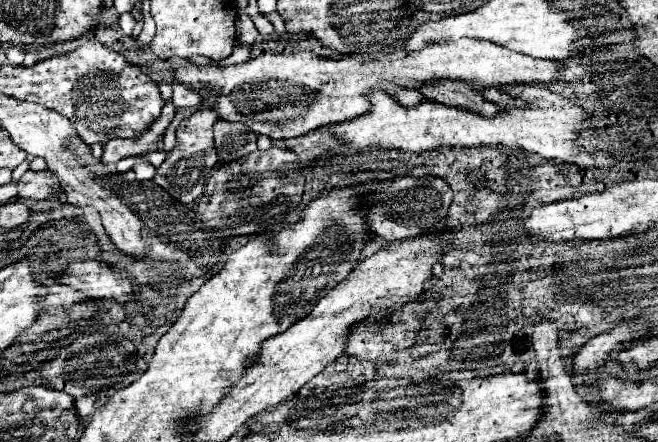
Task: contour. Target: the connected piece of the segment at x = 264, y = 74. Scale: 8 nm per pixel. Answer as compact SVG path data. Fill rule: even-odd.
M462 38L458 42L448 42L448 44L430 44L418 52L392 52L384 56L374 56L371 54L355 54L343 59L322 58L314 52L304 52L296 56L282 56L282 54L270 54L264 52L258 58L252 58L244 64L236 66L196 66L196 64L186 64L180 66L174 76L176 82L182 82L186 86L192 86L196 90L212 90L220 92L218 102L214 110L222 120L230 122L244 122L252 132L256 134L266 134L272 140L280 138L296 138L302 136L310 130L316 130L320 126L330 126L330 124L340 124L348 118L356 118L368 110L368 98L364 94L374 88L382 88L384 82L394 82L398 78L410 78L414 82L422 84L432 84L438 80L460 80L478 90L488 102L500 107L516 106L530 107L528 102L520 99L513 99L504 92L504 86L510 84L552 84L560 80L564 72L564 62L556 60L542 60L542 58L532 58L528 54L520 54L516 50L508 50L506 46L494 44L494 42L484 42L484 40L470 40Z

